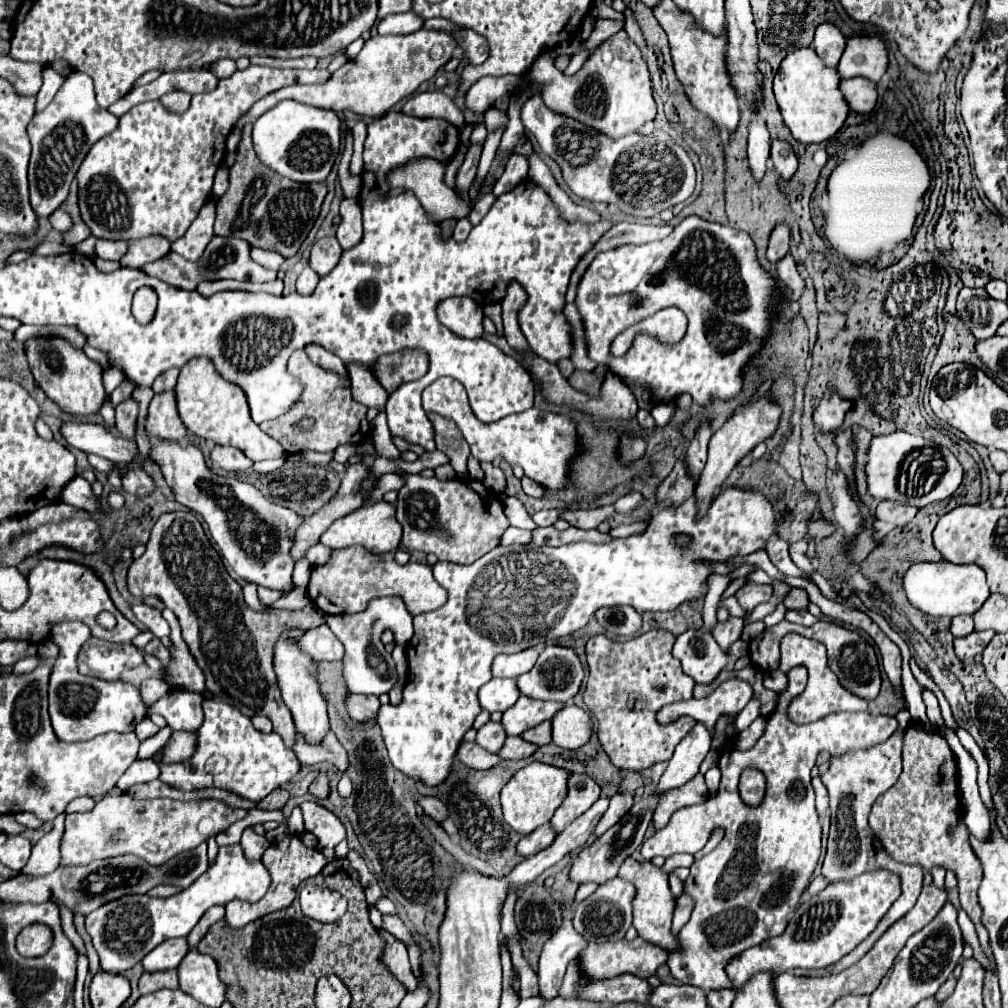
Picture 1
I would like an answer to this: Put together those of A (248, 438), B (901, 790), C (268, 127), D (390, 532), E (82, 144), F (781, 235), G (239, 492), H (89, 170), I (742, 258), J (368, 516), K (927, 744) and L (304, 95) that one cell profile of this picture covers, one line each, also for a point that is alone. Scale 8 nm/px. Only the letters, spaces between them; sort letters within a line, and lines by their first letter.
A
B K
C
D J
E
F
G
H
I
L

